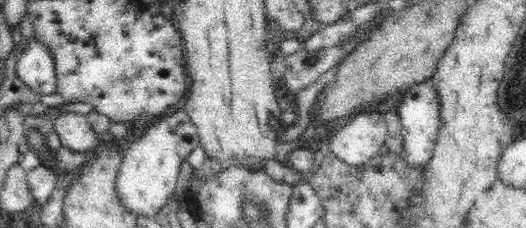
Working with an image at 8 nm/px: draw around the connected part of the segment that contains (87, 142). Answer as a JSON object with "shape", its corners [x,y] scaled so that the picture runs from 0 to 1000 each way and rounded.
{"shape":[[[116,496],[103,531],[103,566],[114,601],[120,640],[139,662],[167,667],[183,645],[190,618],[162,500]]]}

